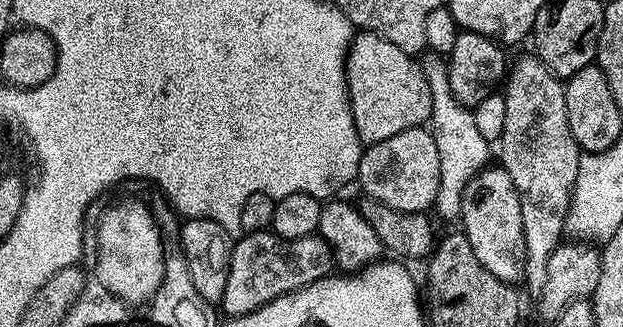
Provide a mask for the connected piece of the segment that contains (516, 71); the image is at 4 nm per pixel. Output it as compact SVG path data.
M529 56L520 58L517 62L513 61L503 83L502 93L506 100L506 125L502 127L502 136L498 143L498 162L510 176L518 192L518 200L522 204L522 232L526 236L526 268L523 281L528 282L532 292L538 292L546 284L550 256L556 247L561 245L566 234L564 221L570 208L572 189L578 180L578 164L582 151L570 132L570 120L566 116L564 82L551 74L539 58Z

